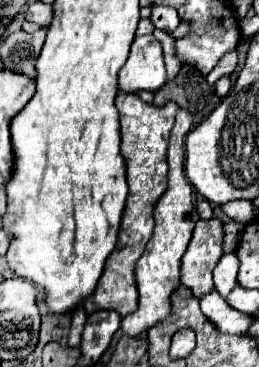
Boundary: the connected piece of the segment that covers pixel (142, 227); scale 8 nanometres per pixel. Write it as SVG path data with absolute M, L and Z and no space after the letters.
M118 93L116 109L120 113L120 133L122 133L122 155L126 159L128 169L128 187L130 195L126 201L118 243L114 253L108 257L104 273L94 289L94 293L84 301L86 313L94 313L98 309L114 309L122 317L134 313L138 307L138 287L136 287L136 263L144 253L146 243L152 237L154 229L154 207L162 193L168 187L168 163L166 163L166 149L168 149L168 133L174 125L174 117L178 113L178 105L150 105L144 103L138 95L132 93Z

